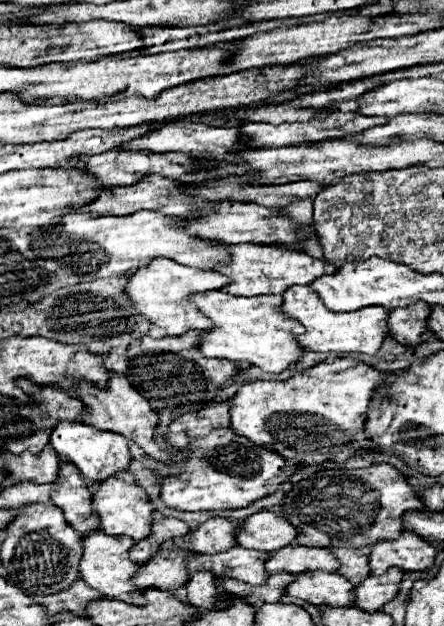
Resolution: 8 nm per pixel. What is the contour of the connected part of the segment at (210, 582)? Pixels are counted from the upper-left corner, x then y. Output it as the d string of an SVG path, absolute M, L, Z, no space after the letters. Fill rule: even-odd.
M209 571L195 573L187 587L187 601L197 609L209 609L213 607L215 599L225 599L223 591L217 587L217 577L213 577Z

